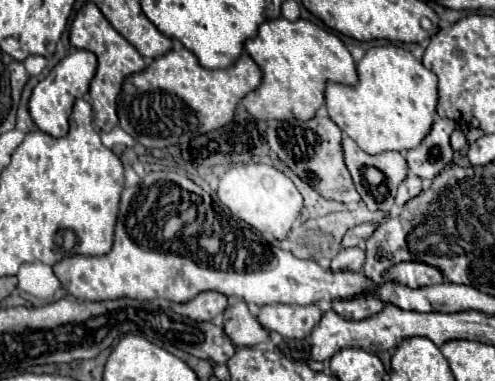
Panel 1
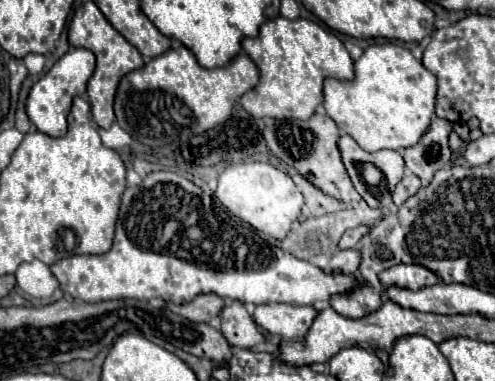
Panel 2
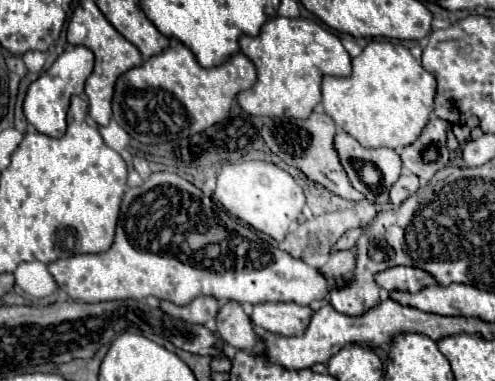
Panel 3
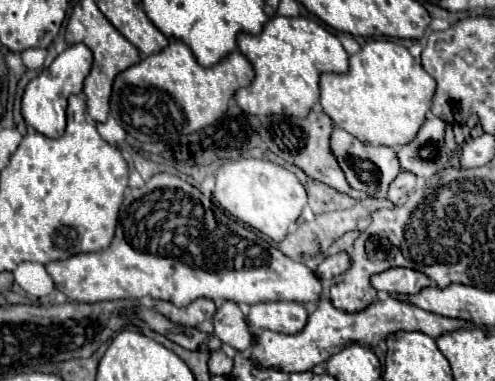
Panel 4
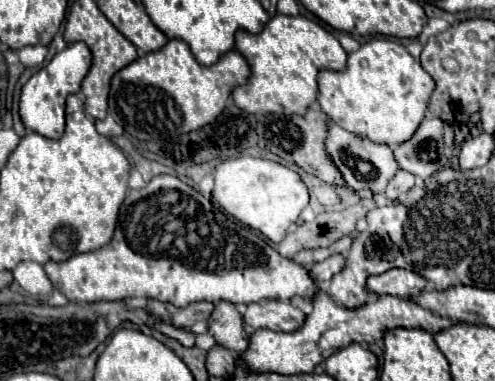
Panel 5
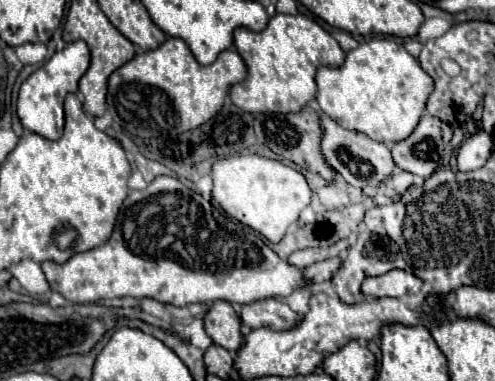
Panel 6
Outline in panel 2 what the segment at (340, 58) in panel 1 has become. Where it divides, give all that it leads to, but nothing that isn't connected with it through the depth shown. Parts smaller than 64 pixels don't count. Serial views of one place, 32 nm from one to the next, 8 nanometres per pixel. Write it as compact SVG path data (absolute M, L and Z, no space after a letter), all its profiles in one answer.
M278 16L266 20L258 36L244 38L242 48L260 70L258 86L240 98L240 104L256 118L308 120L324 100L322 88L326 78L342 82L354 80L354 62L340 38L304 18L288 20Z

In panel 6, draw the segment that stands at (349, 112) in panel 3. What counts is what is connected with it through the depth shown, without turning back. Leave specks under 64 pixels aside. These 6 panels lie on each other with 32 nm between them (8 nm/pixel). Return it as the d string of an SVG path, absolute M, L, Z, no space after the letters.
M372 38L358 48L346 52L344 66L318 68L316 102L322 112L336 120L346 130L362 132L382 144L396 144L406 140L418 126L428 96L434 90L434 80L422 70L402 44L386 38Z

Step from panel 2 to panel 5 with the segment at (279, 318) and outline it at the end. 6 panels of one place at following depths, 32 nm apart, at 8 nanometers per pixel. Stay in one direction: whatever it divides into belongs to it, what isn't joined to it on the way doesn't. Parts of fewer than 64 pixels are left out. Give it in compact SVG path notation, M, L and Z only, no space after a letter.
M262 300L248 304L248 310L244 314L246 326L254 330L268 328L276 332L296 332L298 328L302 328L304 320L306 314L300 308L282 300Z

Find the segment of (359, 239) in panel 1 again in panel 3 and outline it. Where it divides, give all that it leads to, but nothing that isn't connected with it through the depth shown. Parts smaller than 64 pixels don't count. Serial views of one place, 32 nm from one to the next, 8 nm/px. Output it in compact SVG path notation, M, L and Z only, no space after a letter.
M354 228L354 230L348 230L338 242L336 242L336 246L334 246L334 250L354 250L356 248L356 242L358 242L358 238L362 236L362 232L364 232L364 228Z

